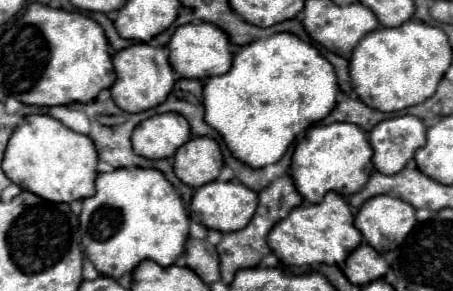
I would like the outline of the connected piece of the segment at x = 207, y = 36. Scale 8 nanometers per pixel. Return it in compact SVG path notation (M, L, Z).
M188 23L178 27L168 43L168 49L174 71L184 79L208 79L208 77L224 75L232 67L230 37L226 31L222 31L212 23Z

